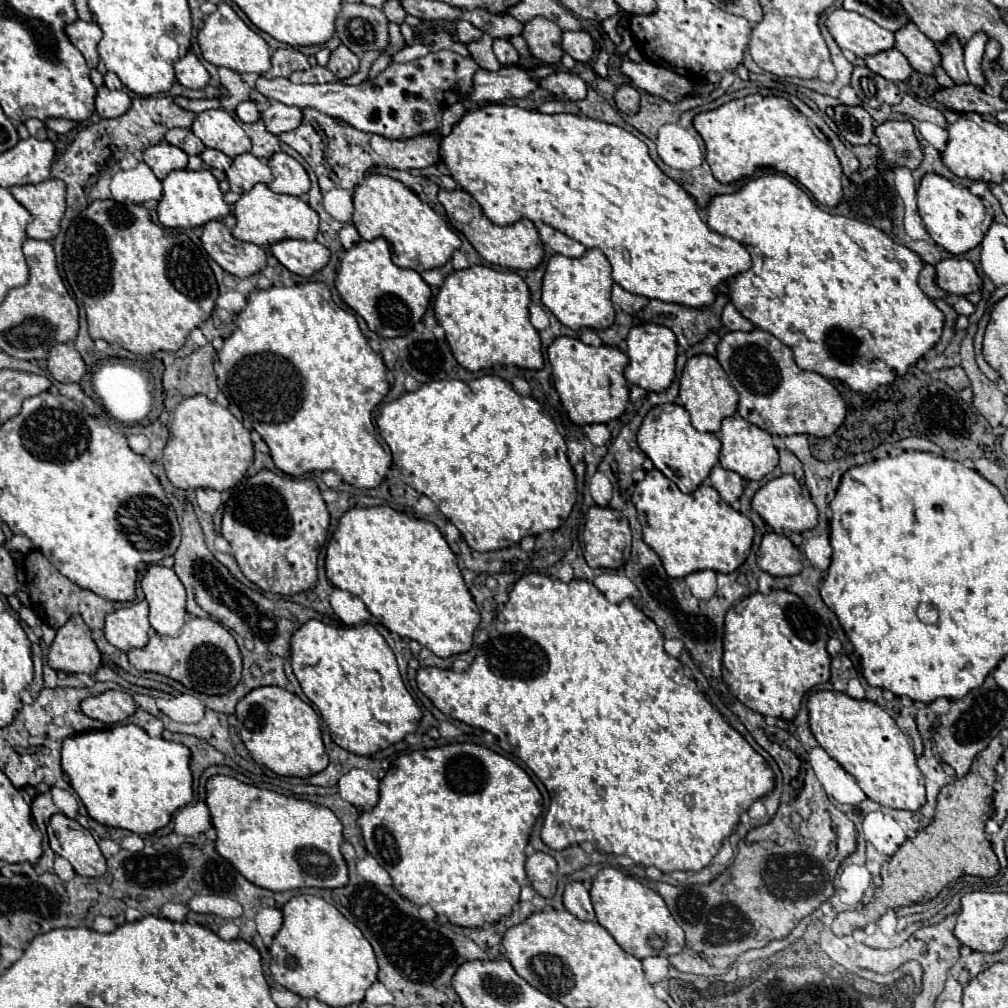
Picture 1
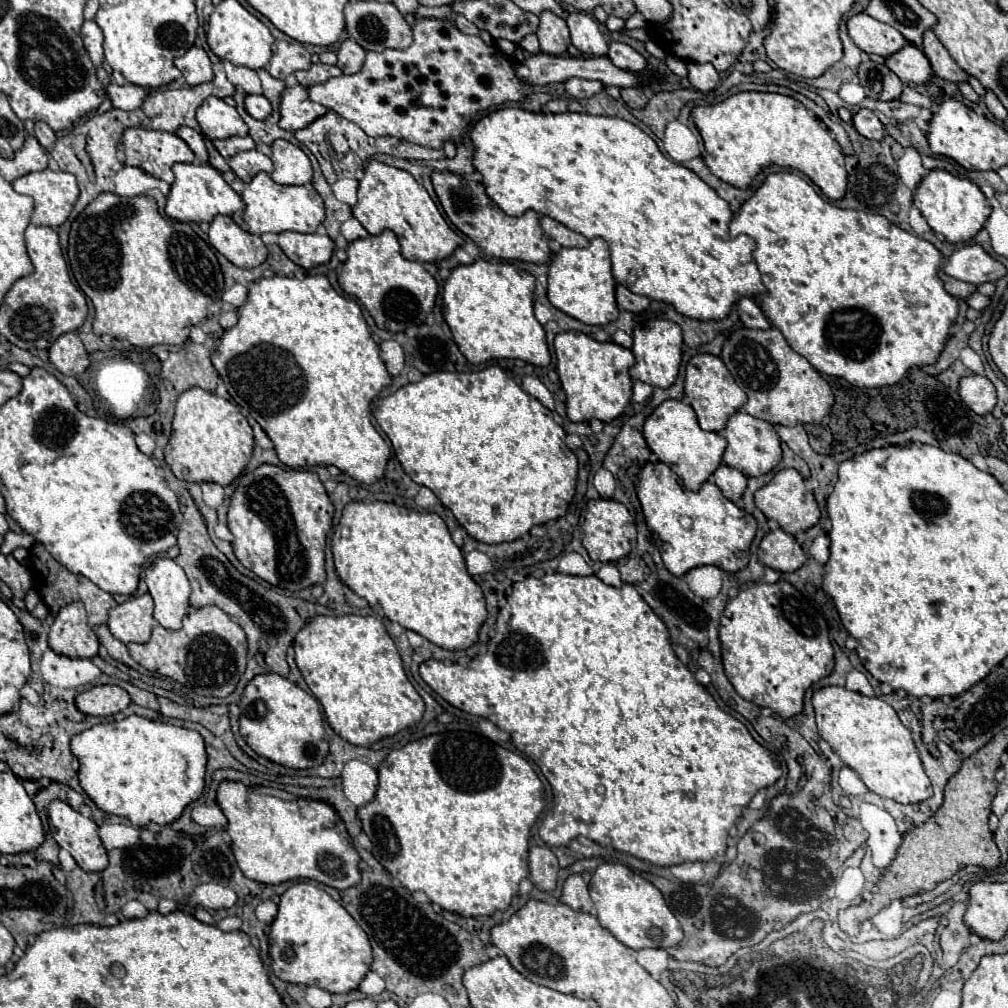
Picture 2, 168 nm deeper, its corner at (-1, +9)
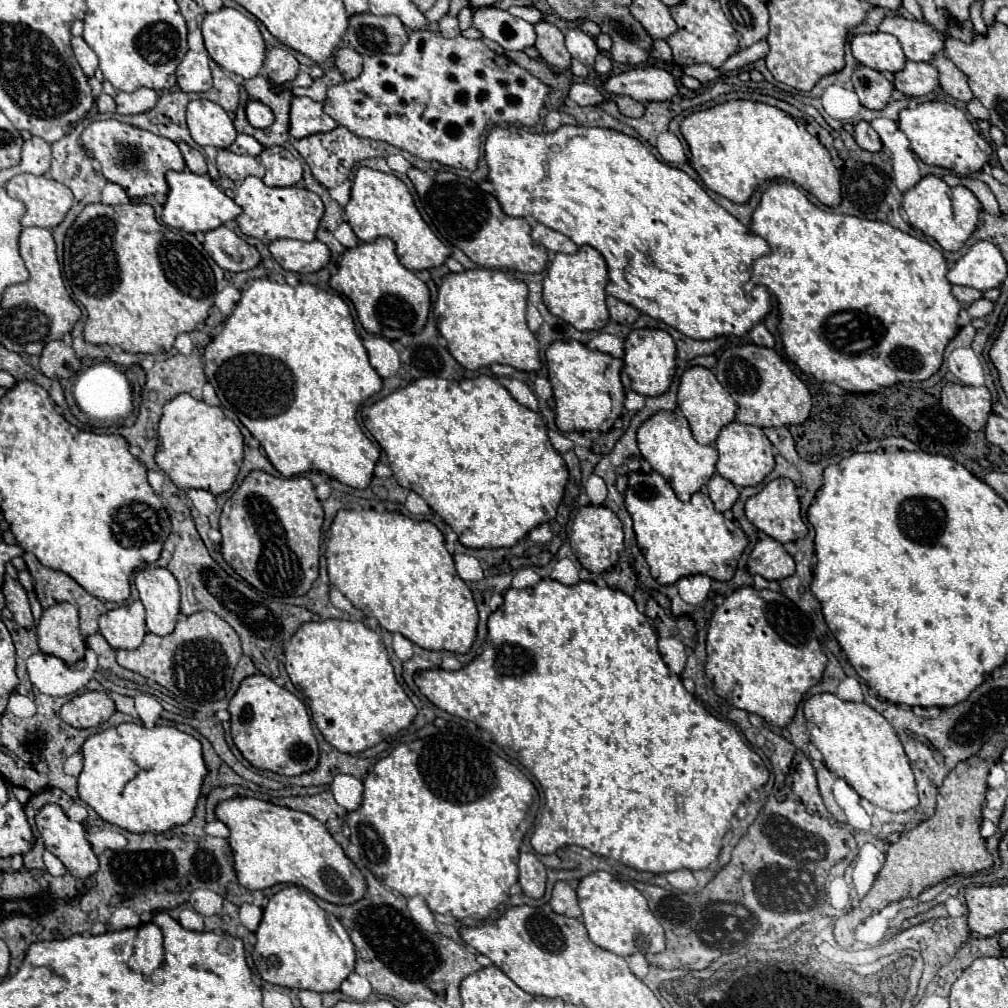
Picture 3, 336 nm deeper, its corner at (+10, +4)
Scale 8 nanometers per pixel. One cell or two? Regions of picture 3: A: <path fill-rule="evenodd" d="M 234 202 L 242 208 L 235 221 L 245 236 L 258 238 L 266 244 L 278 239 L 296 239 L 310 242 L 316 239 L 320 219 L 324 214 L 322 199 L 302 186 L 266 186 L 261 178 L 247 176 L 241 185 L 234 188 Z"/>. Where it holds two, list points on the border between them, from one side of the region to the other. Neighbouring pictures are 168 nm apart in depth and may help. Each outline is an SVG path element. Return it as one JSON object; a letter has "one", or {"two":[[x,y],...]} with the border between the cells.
{"A":"one"}

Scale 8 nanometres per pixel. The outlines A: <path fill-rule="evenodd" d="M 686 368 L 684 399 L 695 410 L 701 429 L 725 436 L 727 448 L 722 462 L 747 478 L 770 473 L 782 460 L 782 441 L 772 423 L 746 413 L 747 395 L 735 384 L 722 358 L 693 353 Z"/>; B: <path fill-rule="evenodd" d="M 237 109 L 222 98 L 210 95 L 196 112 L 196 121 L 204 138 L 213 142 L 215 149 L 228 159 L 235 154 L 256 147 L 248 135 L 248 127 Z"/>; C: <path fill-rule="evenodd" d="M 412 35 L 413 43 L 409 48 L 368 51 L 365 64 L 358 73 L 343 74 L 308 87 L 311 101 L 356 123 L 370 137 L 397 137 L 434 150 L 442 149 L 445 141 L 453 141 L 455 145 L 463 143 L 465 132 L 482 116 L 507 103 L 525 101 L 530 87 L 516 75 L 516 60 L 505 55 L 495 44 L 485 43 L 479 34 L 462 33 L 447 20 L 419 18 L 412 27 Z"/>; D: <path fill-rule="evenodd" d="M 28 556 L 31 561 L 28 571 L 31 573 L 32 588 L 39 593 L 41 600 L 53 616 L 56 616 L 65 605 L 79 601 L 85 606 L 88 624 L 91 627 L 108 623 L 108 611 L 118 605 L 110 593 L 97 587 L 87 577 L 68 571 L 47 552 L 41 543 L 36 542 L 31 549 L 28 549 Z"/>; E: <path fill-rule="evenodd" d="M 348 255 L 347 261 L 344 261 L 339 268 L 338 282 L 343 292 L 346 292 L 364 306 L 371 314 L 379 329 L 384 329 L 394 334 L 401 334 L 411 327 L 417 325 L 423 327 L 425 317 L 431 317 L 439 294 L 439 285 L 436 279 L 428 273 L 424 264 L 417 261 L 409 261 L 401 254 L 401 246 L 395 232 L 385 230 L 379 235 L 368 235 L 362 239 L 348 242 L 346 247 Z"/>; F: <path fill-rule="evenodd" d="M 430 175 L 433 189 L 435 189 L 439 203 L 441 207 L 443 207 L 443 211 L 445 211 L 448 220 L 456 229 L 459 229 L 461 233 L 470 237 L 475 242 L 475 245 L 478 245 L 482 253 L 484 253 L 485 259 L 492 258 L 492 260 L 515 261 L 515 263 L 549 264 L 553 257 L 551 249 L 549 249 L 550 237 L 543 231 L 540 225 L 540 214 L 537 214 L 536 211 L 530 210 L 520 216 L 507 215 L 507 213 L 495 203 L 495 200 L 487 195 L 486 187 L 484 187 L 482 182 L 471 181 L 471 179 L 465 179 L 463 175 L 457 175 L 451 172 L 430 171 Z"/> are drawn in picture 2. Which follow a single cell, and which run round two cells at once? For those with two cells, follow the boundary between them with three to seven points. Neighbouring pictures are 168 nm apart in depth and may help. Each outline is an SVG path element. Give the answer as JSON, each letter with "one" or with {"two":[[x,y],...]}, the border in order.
{"A":{"two":[[743,408],[739,408],[726,421],[724,429],[720,432]]},"B":{"two":[[247,134],[214,139],[212,141]]},"C":"one","D":"one","E":"one","F":"one"}

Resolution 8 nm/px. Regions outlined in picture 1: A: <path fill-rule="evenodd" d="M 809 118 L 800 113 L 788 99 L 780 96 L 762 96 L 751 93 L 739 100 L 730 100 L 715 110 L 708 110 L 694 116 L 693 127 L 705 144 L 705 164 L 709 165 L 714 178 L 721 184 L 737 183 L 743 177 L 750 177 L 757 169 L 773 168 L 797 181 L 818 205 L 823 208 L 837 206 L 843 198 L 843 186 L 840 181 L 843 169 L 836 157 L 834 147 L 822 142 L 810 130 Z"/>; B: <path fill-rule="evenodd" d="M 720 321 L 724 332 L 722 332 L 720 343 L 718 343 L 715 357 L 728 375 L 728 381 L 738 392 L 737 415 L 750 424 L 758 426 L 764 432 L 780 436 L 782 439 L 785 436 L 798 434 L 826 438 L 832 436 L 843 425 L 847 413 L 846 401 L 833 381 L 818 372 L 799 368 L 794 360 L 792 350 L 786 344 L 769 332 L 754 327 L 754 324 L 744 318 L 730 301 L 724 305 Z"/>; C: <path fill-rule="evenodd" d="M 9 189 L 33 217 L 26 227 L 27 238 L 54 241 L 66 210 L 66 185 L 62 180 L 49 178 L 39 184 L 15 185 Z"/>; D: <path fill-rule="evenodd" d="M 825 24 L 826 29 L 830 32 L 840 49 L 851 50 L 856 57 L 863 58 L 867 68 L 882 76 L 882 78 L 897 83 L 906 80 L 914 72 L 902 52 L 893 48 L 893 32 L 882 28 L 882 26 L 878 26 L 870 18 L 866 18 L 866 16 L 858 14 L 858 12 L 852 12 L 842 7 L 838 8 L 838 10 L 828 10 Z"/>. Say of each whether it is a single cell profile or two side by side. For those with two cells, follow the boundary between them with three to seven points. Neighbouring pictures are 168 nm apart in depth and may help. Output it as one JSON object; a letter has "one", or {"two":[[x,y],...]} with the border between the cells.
{"A":"one","B":{"two":[[754,328],[739,329],[724,331]]},"C":"one","D":{"two":[[892,47],[866,55],[863,58]]}}

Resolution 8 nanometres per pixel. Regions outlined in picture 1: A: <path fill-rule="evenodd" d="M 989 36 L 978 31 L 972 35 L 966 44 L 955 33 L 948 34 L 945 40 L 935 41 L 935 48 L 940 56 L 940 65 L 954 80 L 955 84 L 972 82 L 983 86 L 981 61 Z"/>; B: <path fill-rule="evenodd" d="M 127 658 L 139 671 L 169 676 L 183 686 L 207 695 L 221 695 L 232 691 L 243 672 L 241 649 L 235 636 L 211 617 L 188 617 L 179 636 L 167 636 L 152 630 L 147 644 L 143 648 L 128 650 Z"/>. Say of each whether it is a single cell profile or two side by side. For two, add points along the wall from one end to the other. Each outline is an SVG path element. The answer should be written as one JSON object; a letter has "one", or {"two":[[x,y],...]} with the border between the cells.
{"A":{"two":[[964,45],[962,54],[969,81]]},"B":"one"}

